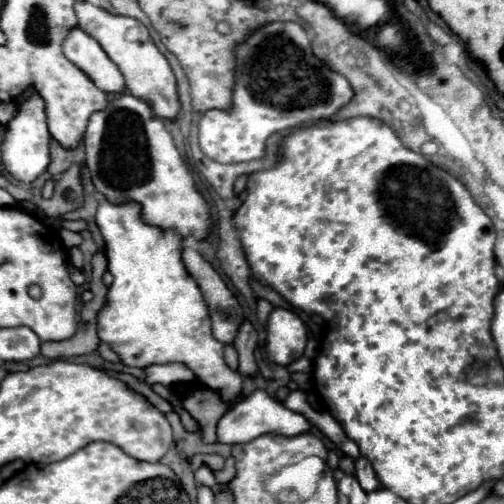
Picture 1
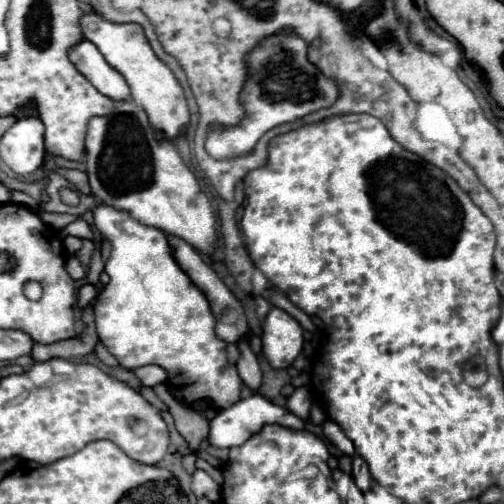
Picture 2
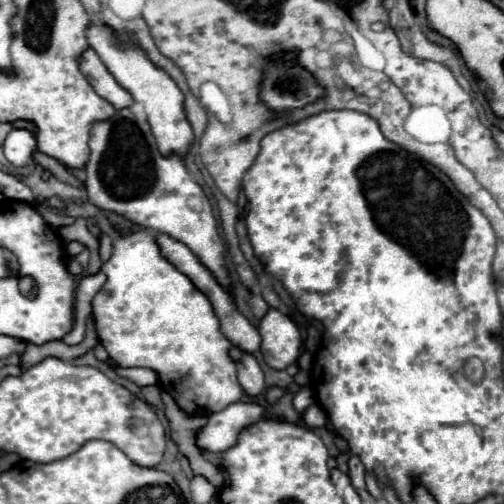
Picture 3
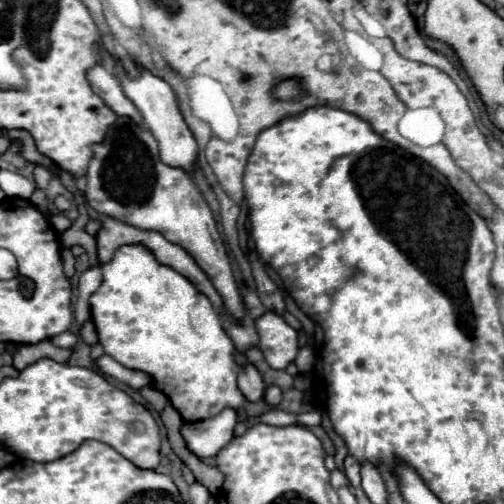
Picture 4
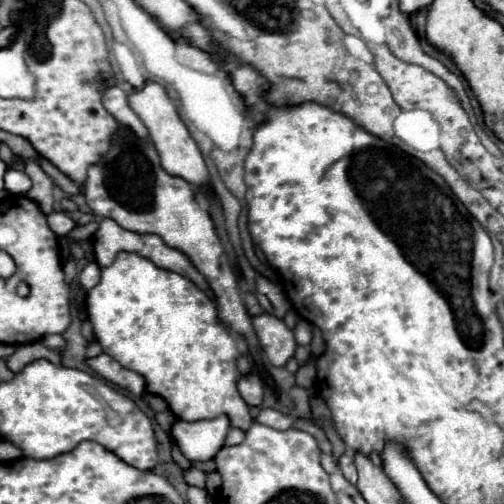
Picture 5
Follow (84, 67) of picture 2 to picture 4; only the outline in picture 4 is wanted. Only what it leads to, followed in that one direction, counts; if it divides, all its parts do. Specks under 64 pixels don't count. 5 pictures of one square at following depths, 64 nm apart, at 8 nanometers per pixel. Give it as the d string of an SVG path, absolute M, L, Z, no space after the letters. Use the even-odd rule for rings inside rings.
M96 66L88 70L88 80L92 84L92 90L104 100L104 104L116 114L116 116L128 116L132 122L140 124L138 110L134 104L124 96L124 90L114 74L110 74L104 66Z

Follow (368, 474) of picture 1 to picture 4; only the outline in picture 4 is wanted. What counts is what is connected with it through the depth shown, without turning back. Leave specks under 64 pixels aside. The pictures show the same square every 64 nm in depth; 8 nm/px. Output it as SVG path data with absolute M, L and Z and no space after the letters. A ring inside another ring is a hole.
M350 454L344 460L344 474L346 474L346 478L350 480L350 484L354 488L360 486L360 462L354 456L350 456Z

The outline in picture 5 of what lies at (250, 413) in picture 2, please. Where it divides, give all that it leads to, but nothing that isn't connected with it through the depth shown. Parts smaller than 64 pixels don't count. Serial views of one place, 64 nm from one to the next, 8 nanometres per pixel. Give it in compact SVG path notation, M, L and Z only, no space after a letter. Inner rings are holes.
M218 416L214 420L184 422L176 420L170 428L170 440L178 444L180 452L190 462L204 462L216 456L230 430L230 420Z

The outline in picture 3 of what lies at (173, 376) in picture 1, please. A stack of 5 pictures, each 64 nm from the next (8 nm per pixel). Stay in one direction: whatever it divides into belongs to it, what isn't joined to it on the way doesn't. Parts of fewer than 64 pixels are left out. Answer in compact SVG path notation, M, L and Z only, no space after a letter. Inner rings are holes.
M112 366L120 376L132 380L136 386L150 386L158 382L158 374L148 370L148 368L120 368L120 366Z

